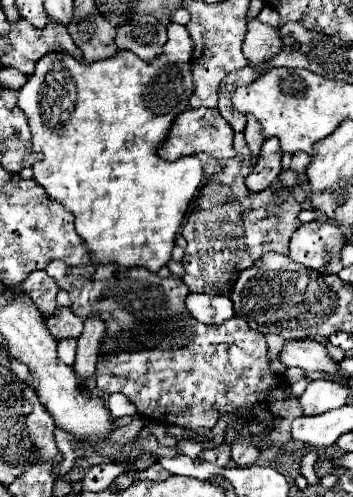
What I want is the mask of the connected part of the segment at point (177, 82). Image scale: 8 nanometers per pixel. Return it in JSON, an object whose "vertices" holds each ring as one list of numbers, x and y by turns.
{"vertices":[[169,24,167,34,169,40,163,46,163,54,155,58,153,64,139,60,139,56,131,52,119,52,93,64,81,64,63,52,47,54,35,64,29,82,19,90,17,104,29,120,33,150,45,156,33,166,33,178,45,188,51,200,57,200,75,216,75,232,87,246,93,264,141,266,149,272,159,272,159,268,171,260,177,230,204,178,197,156,184,156,175,162,157,156,159,142,165,140,171,120,187,110,193,92,193,40,181,24]]}

